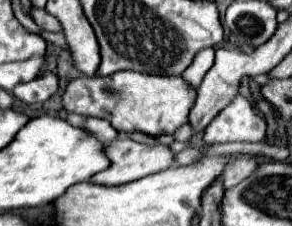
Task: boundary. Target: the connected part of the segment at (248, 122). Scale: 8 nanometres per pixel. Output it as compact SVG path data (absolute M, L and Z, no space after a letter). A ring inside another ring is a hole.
M234 97L234 101L224 107L214 121L204 131L204 141L208 145L228 143L228 141L250 141L258 143L266 135L266 121L258 117L252 105L242 97Z

